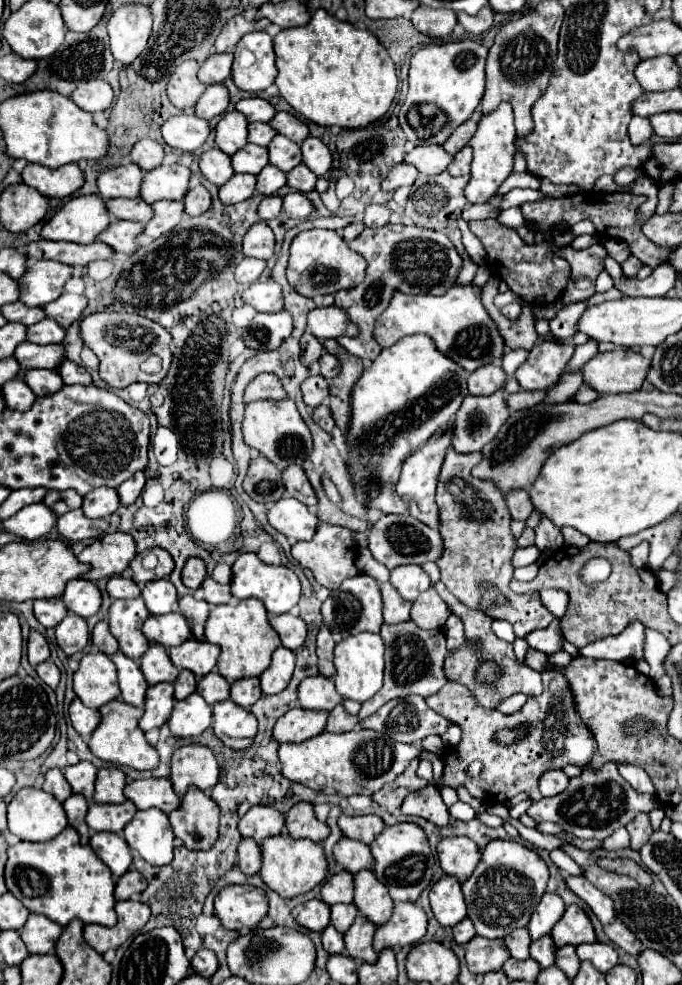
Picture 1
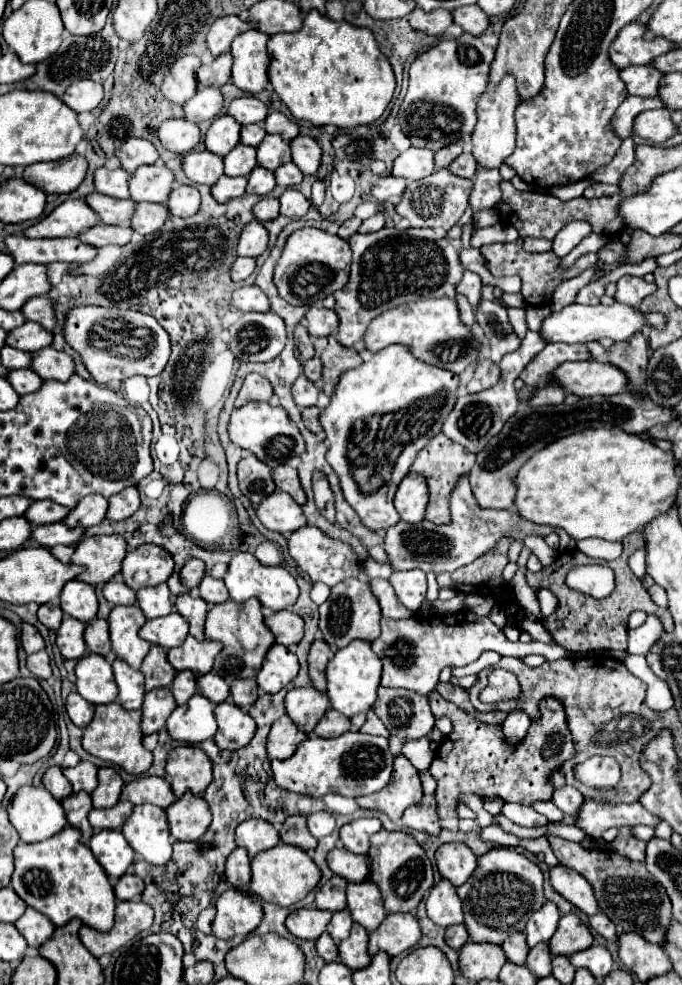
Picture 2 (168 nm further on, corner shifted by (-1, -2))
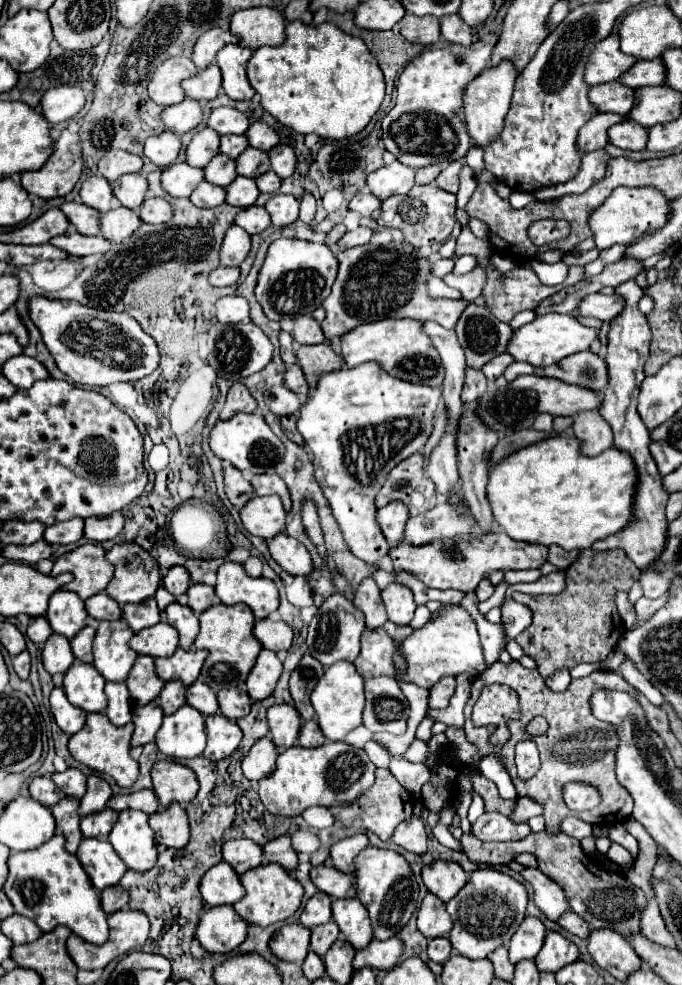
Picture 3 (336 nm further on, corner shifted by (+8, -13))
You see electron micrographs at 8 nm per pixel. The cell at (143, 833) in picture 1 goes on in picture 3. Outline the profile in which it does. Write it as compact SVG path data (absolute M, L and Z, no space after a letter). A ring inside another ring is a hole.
M139 810L119 812L119 820L109 834L109 842L127 868L145 872L155 866L157 844L155 834L147 824L147 814Z

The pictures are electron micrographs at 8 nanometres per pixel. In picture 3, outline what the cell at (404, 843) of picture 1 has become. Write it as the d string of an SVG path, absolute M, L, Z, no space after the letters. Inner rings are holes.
M367 846L355 858L355 878L357 878L357 898L369 912L375 938L387 940L399 934L401 928L413 916L417 908L417 900L419 900L419 884L415 876L411 874L407 860L393 850Z

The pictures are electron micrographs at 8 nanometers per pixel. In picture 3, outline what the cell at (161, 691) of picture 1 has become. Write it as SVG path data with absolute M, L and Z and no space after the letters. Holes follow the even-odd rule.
M153 700L147 706L137 706L133 710L133 724L135 732L131 738L131 746L145 746L147 742L155 740L155 732L159 730L163 718L163 710L157 700Z

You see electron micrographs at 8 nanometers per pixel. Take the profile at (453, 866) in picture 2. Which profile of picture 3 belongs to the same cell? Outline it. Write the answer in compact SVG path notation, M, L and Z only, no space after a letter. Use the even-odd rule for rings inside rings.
M433 860L431 864L425 864L423 866L421 878L423 878L425 888L431 894L439 896L443 902L449 902L465 886L467 874L455 862Z

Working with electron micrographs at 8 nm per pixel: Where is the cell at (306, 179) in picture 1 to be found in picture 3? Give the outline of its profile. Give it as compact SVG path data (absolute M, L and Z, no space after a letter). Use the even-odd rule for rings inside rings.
M265 172L263 176L259 176L259 178L255 178L255 184L257 184L257 188L259 188L259 192L277 192L279 190L279 186L281 186L281 178L279 176L275 176L275 172Z

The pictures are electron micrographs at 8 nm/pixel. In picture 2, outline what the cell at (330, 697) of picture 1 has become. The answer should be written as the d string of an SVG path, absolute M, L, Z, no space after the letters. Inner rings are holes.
M294 687L286 695L286 713L304 731L312 733L324 713L330 709L328 695L310 687Z

